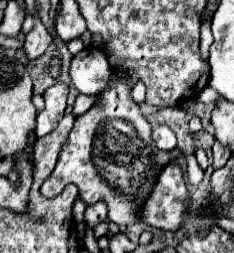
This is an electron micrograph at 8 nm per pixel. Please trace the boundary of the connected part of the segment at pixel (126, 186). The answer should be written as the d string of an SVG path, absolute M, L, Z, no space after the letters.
M117 70L121 78L117 84L111 84L97 98L99 102L75 120L75 126L59 154L59 162L53 174L41 186L43 196L57 196L69 182L79 188L79 196L85 204L105 202L109 208L107 222L119 226L137 224L143 220L143 204L157 184L161 168L181 156L181 150L159 150L151 138L151 126L143 118L139 106L129 94L129 82L137 80L133 74Z

